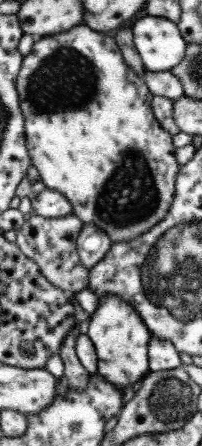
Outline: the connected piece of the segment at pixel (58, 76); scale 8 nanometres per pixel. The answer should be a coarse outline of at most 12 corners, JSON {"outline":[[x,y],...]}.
{"outline":[[87,26],[17,88],[44,189],[113,243],[167,214],[176,148]]}

